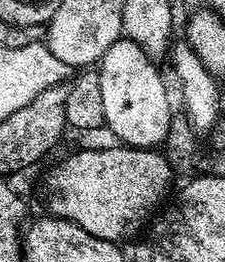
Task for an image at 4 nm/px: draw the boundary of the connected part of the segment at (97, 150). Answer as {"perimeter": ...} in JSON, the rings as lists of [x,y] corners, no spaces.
{"perimeter":[[[125,145],[113,146],[94,147],[91,151],[78,151],[75,155],[68,156],[59,167],[52,168],[50,176],[46,179],[46,207],[50,210],[47,212],[53,218],[72,221],[76,225],[80,225],[80,229],[84,229],[96,237],[123,241],[122,239],[128,238],[129,235],[137,236],[143,230],[147,220],[159,210],[158,202],[165,197],[166,190],[170,187],[172,163],[158,149]]]}

